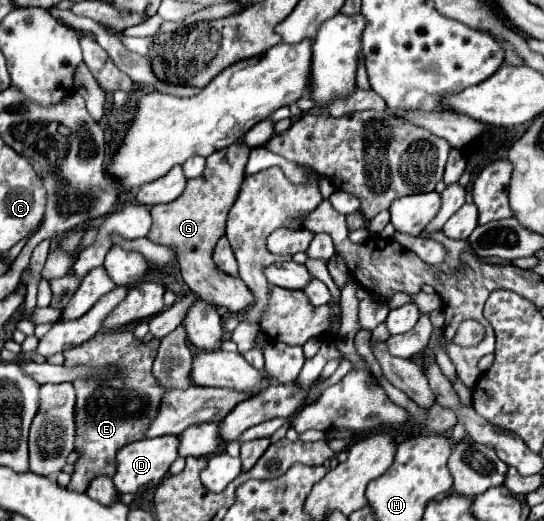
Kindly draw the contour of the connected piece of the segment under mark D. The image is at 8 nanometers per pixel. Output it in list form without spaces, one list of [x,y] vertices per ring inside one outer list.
[[[165,435],[155,439],[141,439],[135,443],[129,443],[117,453],[117,471],[113,475],[115,489],[119,493],[141,493],[143,489],[157,487],[159,481],[167,475],[171,463],[177,459],[177,437]]]

